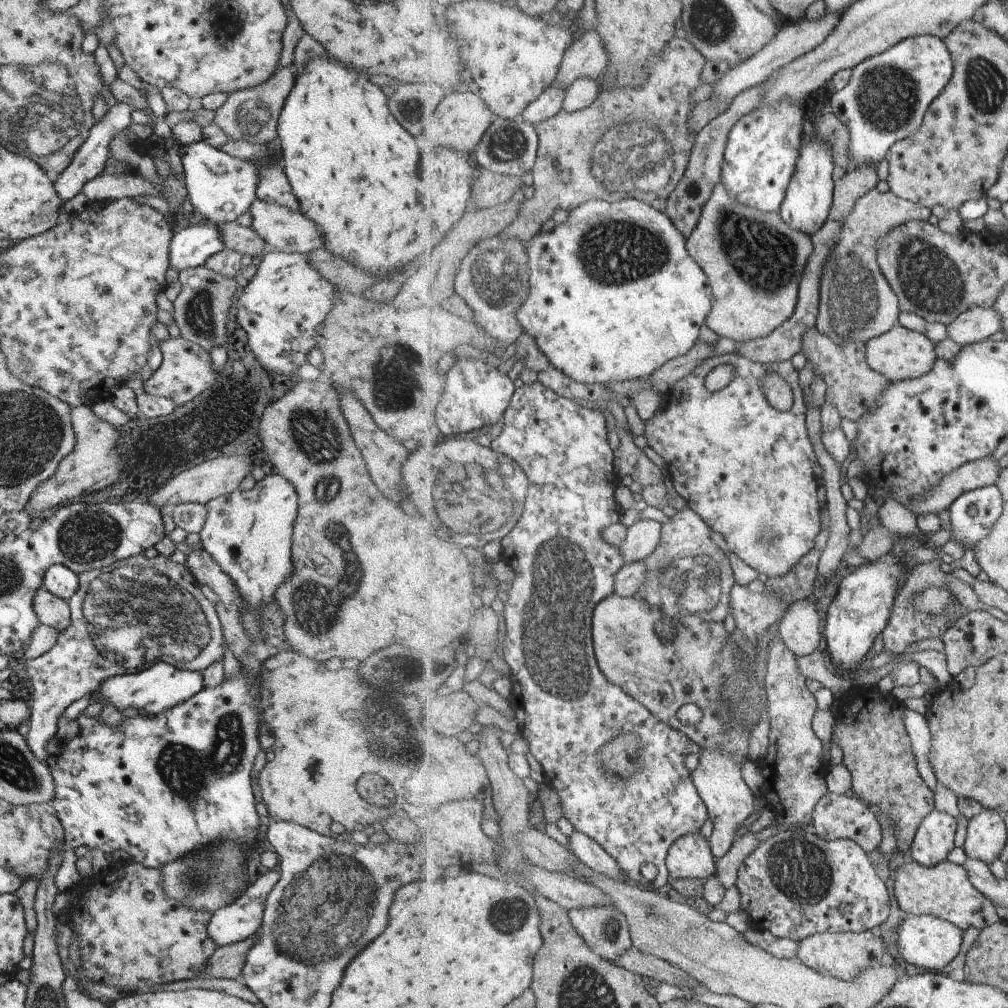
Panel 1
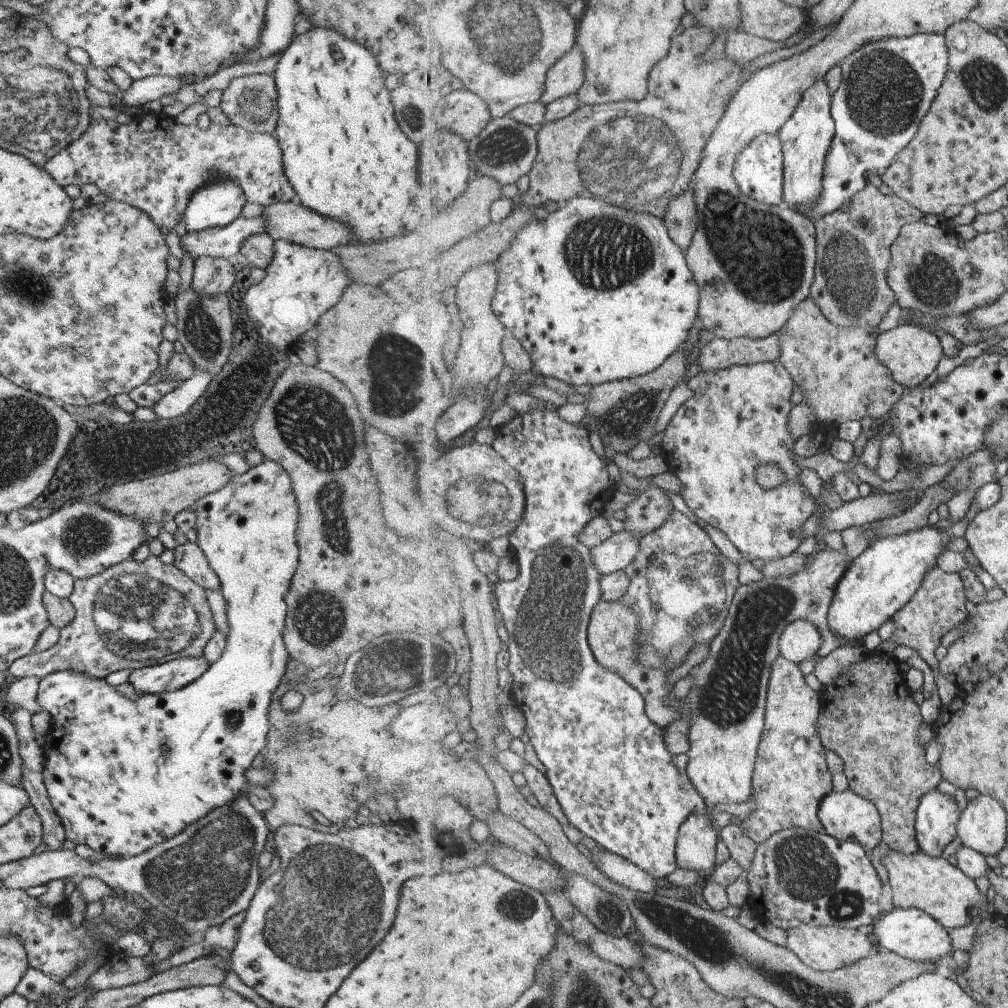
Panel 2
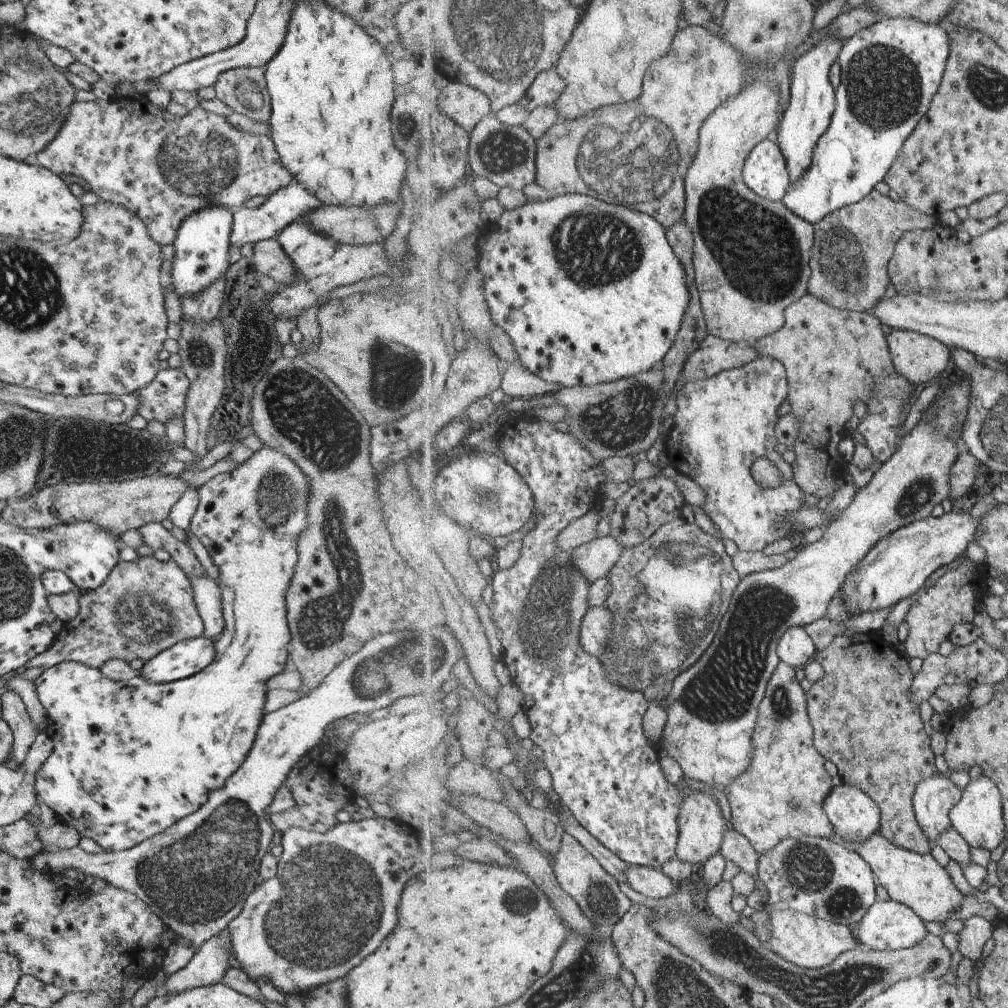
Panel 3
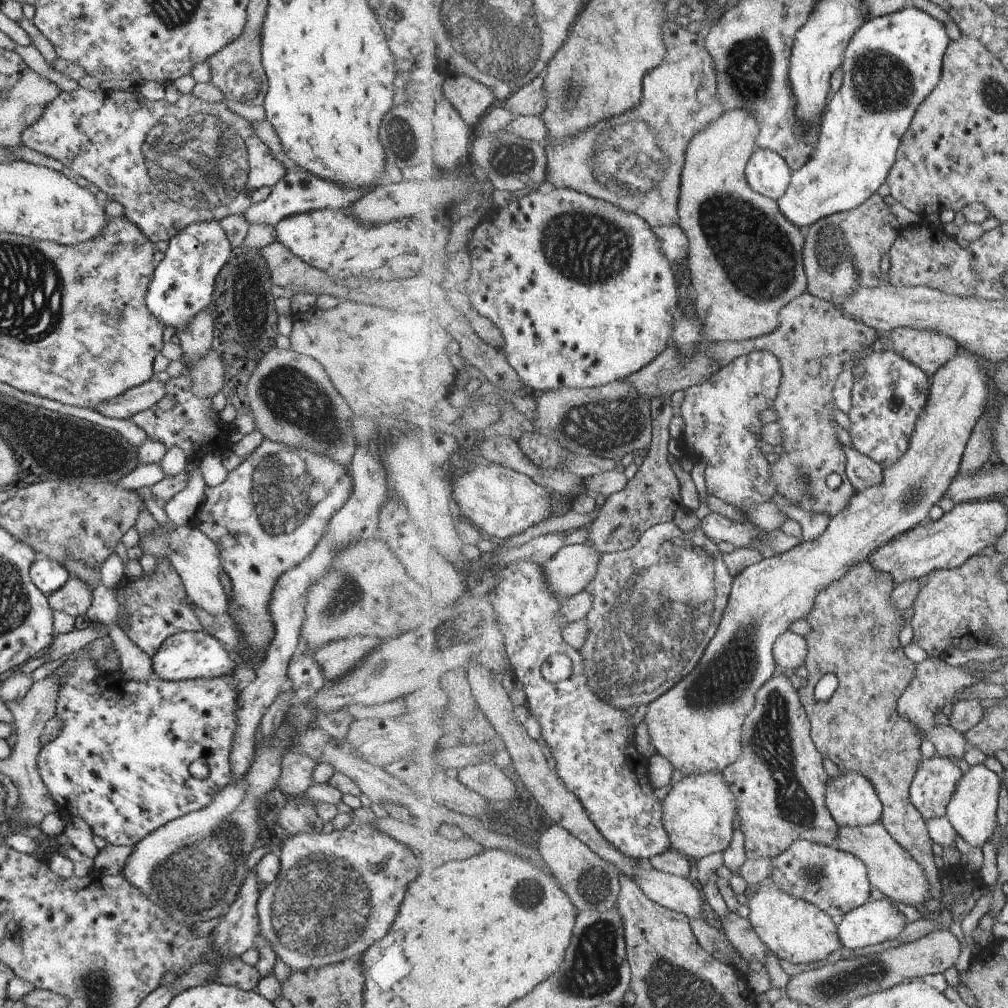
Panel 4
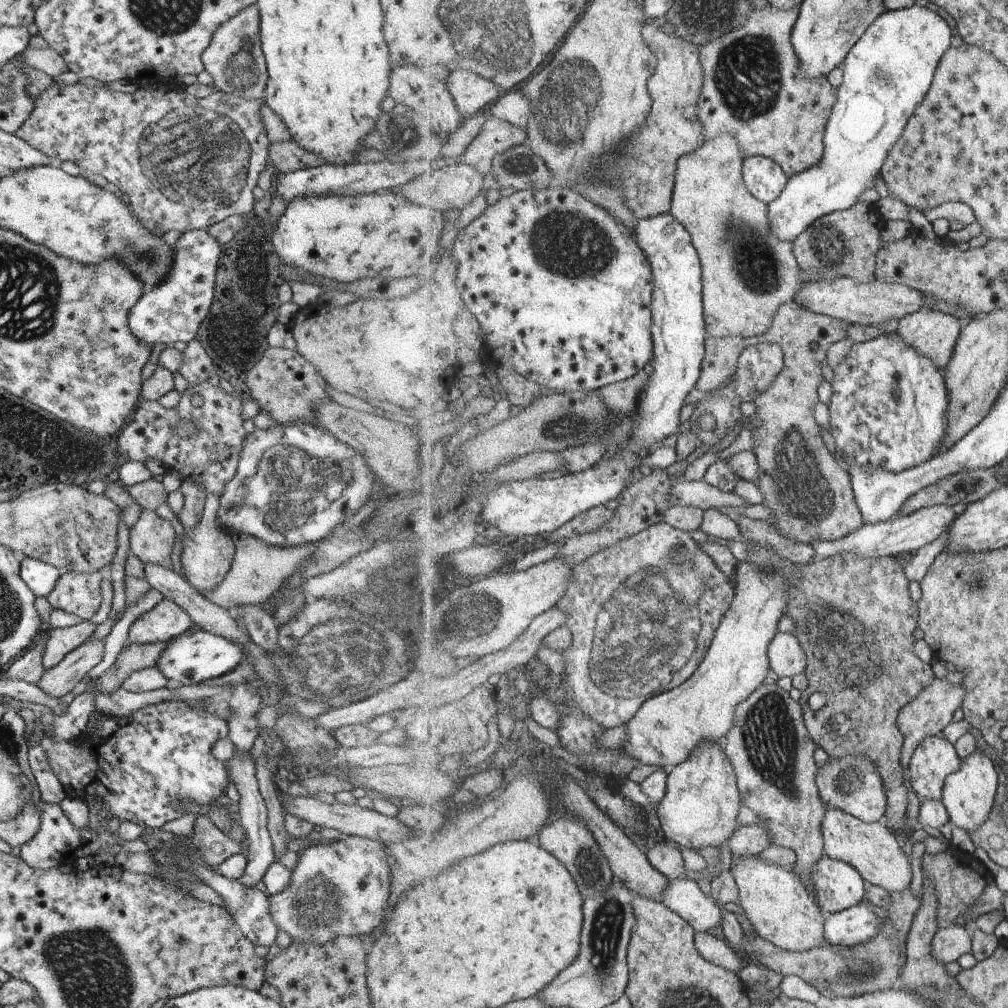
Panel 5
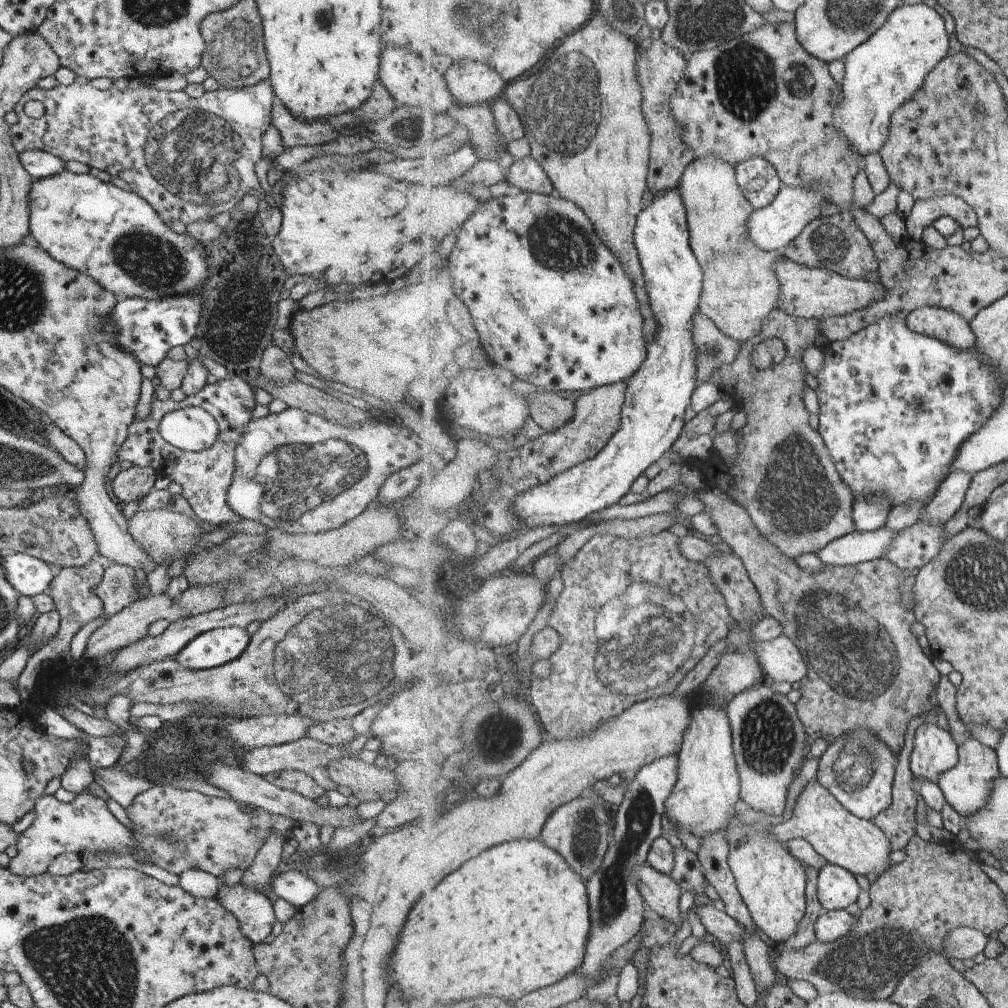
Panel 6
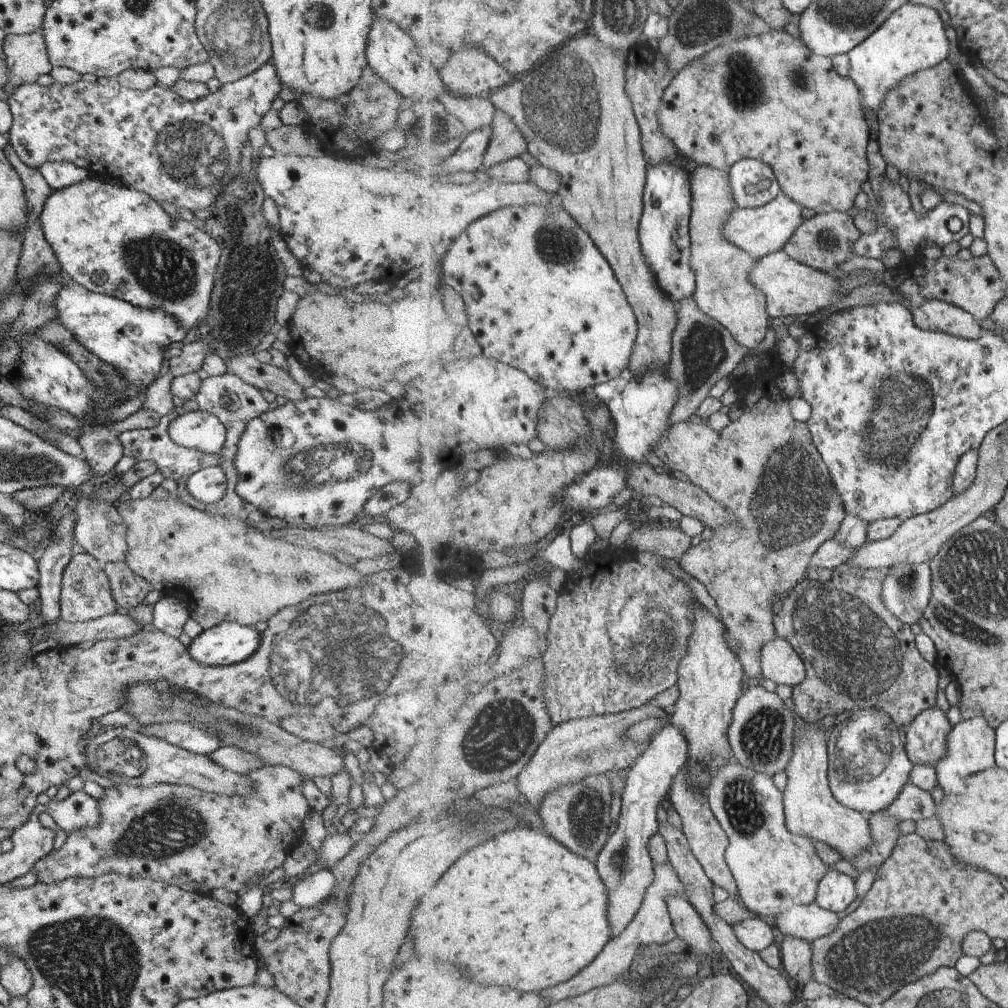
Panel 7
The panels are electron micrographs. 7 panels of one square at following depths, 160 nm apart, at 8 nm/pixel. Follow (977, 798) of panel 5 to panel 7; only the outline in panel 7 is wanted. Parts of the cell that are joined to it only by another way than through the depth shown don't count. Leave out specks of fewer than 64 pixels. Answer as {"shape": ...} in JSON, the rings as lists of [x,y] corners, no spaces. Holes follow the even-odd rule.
{"shape":[[[982,716],[961,719],[948,737],[948,755],[935,766],[940,788],[947,795],[964,796],[968,789],[967,779],[977,773],[994,769],[996,763],[996,729]]]}

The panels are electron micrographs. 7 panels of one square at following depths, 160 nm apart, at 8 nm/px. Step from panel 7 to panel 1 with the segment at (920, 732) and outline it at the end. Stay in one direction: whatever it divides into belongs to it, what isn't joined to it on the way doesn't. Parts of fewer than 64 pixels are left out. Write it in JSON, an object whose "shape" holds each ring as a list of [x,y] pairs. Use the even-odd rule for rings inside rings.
{"shape":[[[934,810],[923,820],[918,834],[914,838],[914,843],[910,850],[913,860],[928,867],[934,867],[943,861],[947,861],[949,852],[955,848],[955,834],[957,834],[957,820],[951,814]]]}

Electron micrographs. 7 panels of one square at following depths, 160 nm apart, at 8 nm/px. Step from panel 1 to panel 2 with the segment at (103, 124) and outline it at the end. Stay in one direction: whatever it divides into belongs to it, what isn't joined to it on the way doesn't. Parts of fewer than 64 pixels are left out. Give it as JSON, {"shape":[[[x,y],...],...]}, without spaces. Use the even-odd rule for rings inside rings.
{"shape":[[[145,77],[132,81],[119,97],[123,106],[141,106],[145,102],[155,101],[178,90],[181,85],[189,85],[193,79],[174,79],[171,77]]]}

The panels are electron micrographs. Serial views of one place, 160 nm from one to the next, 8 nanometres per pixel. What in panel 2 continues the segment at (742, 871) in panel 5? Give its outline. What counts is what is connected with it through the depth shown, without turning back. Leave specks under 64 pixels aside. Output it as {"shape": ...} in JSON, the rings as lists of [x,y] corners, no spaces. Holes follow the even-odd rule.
{"shape":[[[802,924],[799,928],[788,929],[788,946],[801,960],[812,970],[821,972],[833,972],[857,963],[874,951],[871,940],[867,938],[866,932],[861,930],[847,929],[845,927],[815,926]]]}

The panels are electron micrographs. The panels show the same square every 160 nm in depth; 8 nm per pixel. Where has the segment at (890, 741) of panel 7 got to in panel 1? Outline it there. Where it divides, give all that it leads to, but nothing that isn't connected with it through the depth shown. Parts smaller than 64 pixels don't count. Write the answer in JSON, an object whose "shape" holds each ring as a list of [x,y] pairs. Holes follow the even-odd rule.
{"shape":[[[827,793],[815,807],[812,829],[827,842],[851,839],[867,852],[873,852],[875,848],[879,848],[883,838],[881,838],[881,824],[869,807],[869,804],[854,793],[842,795]]]}

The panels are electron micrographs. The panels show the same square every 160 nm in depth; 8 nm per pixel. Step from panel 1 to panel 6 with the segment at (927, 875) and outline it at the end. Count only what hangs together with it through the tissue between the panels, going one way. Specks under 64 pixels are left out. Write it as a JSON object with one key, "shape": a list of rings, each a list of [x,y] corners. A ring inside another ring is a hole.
{"shape":[[[817,777],[807,783],[803,792],[795,798],[790,818],[769,826],[768,835],[771,840],[785,844],[793,839],[805,839],[827,862],[864,877],[869,872],[883,876],[895,866],[891,863],[891,852],[895,848],[890,836],[875,821],[851,814]]]}

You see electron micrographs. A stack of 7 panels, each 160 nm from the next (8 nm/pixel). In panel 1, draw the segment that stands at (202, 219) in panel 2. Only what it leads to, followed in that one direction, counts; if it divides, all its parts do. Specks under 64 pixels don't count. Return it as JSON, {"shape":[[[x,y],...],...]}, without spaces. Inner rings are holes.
{"shape":[[[204,140],[191,142],[181,148],[179,153],[184,174],[186,195],[196,213],[200,214],[206,223],[221,225],[225,222],[236,221],[241,214],[248,212],[251,202],[256,199],[255,186],[257,186],[257,166],[249,160],[239,160],[231,157],[221,150],[211,148]]]}

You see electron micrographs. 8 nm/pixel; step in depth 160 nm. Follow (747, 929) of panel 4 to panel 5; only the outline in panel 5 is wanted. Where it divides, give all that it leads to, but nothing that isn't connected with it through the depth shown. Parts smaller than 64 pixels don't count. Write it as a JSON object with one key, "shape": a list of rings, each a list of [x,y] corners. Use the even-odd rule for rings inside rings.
{"shape":[[[910,889],[902,893],[892,893],[891,898],[893,902],[888,908],[889,916],[882,924],[882,931],[879,936],[868,943],[853,947],[827,944],[825,947],[811,949],[810,952],[799,953],[781,949],[753,931],[752,935],[745,934],[743,950],[751,954],[762,965],[785,976],[802,976],[827,997],[855,997],[864,993],[887,991],[895,988],[895,980],[899,980],[899,972],[906,966],[908,934],[912,924],[915,924],[918,910],[922,907],[923,890],[916,898],[911,894]],[[899,944],[901,944],[900,948]]]}

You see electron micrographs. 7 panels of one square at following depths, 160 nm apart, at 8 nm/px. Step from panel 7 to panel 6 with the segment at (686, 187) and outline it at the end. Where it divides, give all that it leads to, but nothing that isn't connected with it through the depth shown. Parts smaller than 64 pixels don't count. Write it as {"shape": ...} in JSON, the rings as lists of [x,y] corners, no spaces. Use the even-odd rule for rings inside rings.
{"shape":[[[677,189],[663,191],[651,196],[646,207],[639,213],[638,223],[634,230],[634,243],[638,248],[639,258],[644,270],[646,285],[658,322],[654,339],[649,342],[646,362],[637,374],[627,380],[626,403],[622,408],[622,427],[611,438],[609,444],[594,459],[574,466],[568,471],[558,474],[547,483],[538,484],[528,491],[516,496],[510,510],[518,518],[525,529],[539,526],[565,526],[572,522],[584,521],[588,516],[619,504],[635,480],[645,474],[645,470],[655,464],[663,454],[671,451],[671,446],[684,432],[687,408],[691,404],[691,396],[698,387],[698,348],[692,330],[694,316],[700,310],[702,292],[705,286],[705,272],[698,256],[691,248],[690,228],[683,199]]]}

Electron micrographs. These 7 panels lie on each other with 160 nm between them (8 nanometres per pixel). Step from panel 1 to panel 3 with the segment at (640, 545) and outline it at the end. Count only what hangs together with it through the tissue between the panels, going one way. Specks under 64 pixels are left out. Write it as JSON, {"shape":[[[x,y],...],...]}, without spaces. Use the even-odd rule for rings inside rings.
{"shape":[[[610,535],[592,540],[573,550],[575,566],[594,583],[607,577],[610,570],[619,562],[625,546],[618,538]]]}

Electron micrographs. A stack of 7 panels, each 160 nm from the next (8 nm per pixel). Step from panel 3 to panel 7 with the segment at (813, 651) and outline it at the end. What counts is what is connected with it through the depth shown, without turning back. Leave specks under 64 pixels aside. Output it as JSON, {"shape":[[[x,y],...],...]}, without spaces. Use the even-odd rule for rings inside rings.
{"shape":[[[775,636],[761,651],[762,677],[774,683],[796,687],[808,675],[806,662],[797,649],[783,637]]]}

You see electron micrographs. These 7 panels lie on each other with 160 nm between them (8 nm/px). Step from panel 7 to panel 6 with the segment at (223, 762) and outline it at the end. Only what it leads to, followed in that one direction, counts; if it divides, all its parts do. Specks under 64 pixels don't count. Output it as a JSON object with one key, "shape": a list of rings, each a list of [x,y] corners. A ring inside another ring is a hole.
{"shape":[[[305,736],[299,740],[283,743],[282,745],[251,749],[249,752],[243,754],[243,764],[241,768],[259,775],[260,777],[284,770],[301,771],[308,777],[311,777],[316,782],[317,786],[328,791],[329,789],[335,789],[336,785],[327,777],[325,768],[327,768],[327,764],[333,759],[340,757],[349,757],[346,755],[346,751],[343,750],[342,746],[329,745],[326,747],[319,741]]]}

